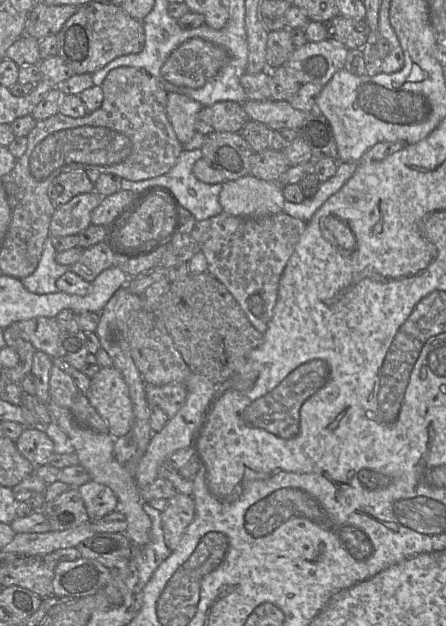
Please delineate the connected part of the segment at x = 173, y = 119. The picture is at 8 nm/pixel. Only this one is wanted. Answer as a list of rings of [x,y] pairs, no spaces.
[[[168,93],[167,115],[174,132],[182,145],[196,133],[196,116],[203,106],[194,99],[180,93]]]

